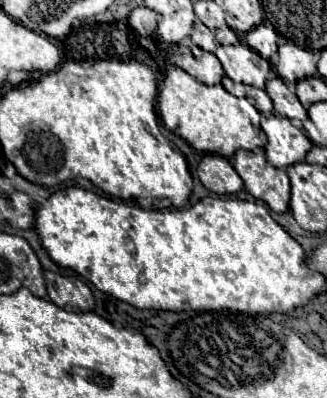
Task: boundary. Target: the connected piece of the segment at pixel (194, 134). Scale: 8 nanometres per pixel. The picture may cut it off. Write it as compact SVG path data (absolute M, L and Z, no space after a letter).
M168 67L158 93L158 115L162 123L186 139L194 149L232 157L238 149L258 149L266 145L260 127L260 113L248 99L230 95L222 85L204 85L180 67Z

